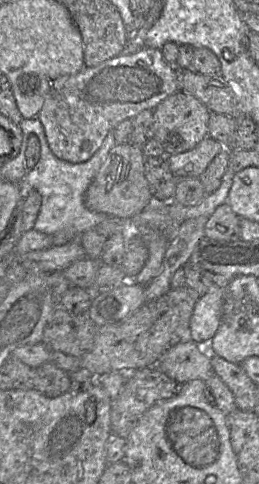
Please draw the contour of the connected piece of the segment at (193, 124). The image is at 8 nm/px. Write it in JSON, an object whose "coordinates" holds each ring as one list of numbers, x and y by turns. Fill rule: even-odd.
{"coordinates":[[178,91,158,104,153,112,154,138,163,146,166,156,192,150,208,137,211,112,201,101,190,94]]}

